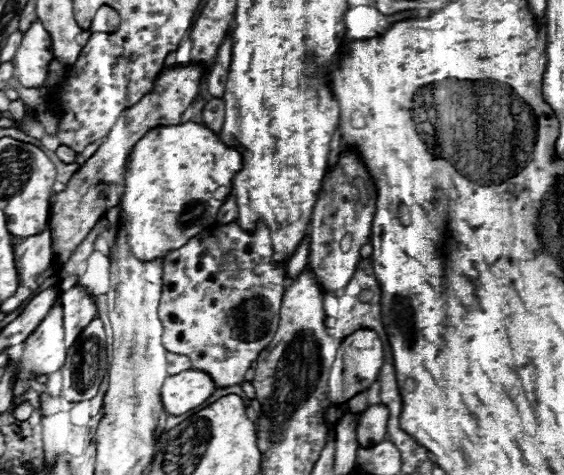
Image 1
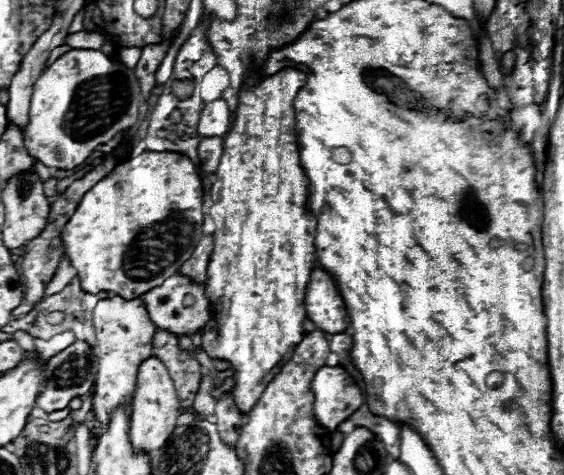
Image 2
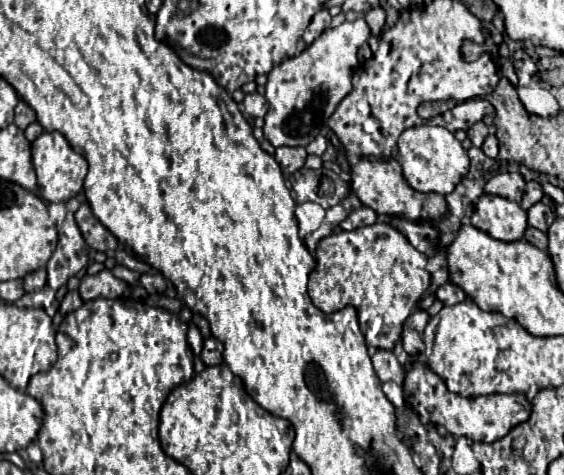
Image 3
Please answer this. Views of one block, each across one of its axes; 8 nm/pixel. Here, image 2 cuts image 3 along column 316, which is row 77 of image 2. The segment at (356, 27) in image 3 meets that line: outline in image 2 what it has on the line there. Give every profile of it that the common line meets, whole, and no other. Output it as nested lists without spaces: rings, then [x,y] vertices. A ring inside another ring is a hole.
[[[70,50],[52,62],[34,82],[28,126],[24,130],[24,148],[48,168],[72,170],[74,166],[82,164],[96,150],[96,146],[106,144],[118,132],[132,128],[138,118],[140,104],[142,92],[134,70],[124,68],[118,60],[112,60],[98,50]]]

